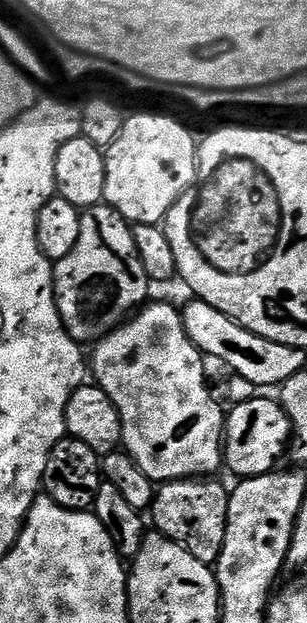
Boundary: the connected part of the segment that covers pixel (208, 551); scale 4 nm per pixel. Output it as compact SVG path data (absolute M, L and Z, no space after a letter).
M217 479L177 480L162 484L154 494L151 516L160 534L183 545L193 557L216 564L226 537L229 491Z

